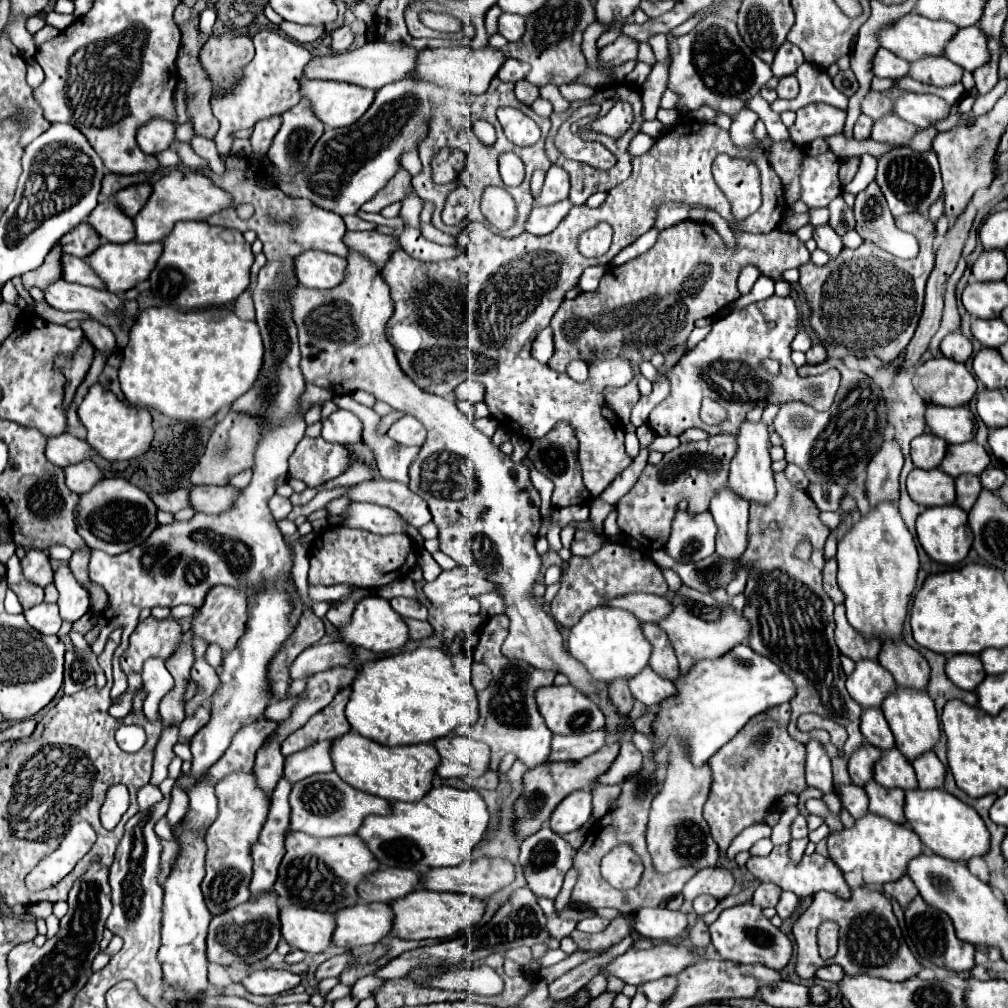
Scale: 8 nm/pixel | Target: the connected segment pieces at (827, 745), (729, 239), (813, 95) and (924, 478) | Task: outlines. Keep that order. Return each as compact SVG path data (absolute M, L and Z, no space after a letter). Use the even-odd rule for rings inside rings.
M784 472L776 474L776 486L778 496L772 504L750 504L750 544L740 560L742 564L754 562L744 592L744 616L748 616L752 624L748 646L776 662L798 686L798 694L790 702L792 718L788 726L788 734L796 742L806 744L810 740L808 734L796 730L798 716L806 712L820 714L822 718L830 718L846 728L848 740L844 744L844 756L838 754L838 748L830 740L822 742L826 754L832 760L834 786L838 790L840 786L850 784L850 776L846 770L848 756L854 752L854 748L860 748L860 744L864 744L864 736L860 732L862 708L846 692L846 674L840 666L840 650L834 642L834 602L822 588L824 542L832 530L820 520L820 510L814 500L806 492L796 490L786 480ZM790 502L794 502L794 506L790 506ZM770 520L778 520L782 530L774 532L772 528L768 528ZM802 540L808 540L812 544L812 554L806 562L794 556L794 550Z
M708 210L708 214L706 214L706 222L708 224L712 224L716 230L718 230L718 234L724 238L724 242L730 246L730 248L734 248L734 232L728 228L728 222L716 212L710 212Z
M804 62L798 68L796 78L800 82L800 94L794 100L780 100L780 98L774 100L772 102L774 112L798 110L800 106L806 106L808 102L826 102L840 110L848 108L848 98L840 90L834 88L826 70L822 70L810 62Z
M914 468L908 474L906 488L910 498L920 506L946 506L956 500L954 478L936 470L918 470Z

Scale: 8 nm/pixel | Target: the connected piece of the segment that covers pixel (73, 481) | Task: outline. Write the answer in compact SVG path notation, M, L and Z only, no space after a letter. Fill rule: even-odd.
M84 460L84 464L72 464L64 468L64 472L66 472L66 486L76 494L88 492L92 484L98 484L102 480L102 472L92 460Z

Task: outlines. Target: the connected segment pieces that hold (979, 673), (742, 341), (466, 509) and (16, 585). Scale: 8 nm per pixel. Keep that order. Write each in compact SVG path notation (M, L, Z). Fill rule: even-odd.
M954 654L946 664L946 676L958 686L966 690L978 688L984 680L986 672L978 656L974 654Z
M776 294L720 318L714 324L714 330L672 368L670 396L650 412L648 424L658 436L680 436L684 430L694 426L696 428L702 426L702 430L706 430L710 436L716 436L722 432L736 434L740 430L740 424L746 420L746 414L752 408L764 408L770 402L780 406L798 400L808 406L814 406L816 410L822 412L828 410L834 402L840 384L840 372L836 368L830 368L820 376L806 376L806 378L798 376L796 366L790 358L790 342L796 332L798 332L796 302L792 298L780 298ZM770 322L774 322L776 326L768 328ZM766 358L780 362L780 374L772 376L764 370L762 360ZM814 384L820 386L820 396L812 396L806 390L808 386ZM704 398L714 398L728 410L728 420L724 424L720 426L700 424L698 412L700 412L700 402Z
M350 252L346 278L340 286L332 290L312 290L298 284L292 290L290 304L300 336L302 352L300 368L308 382L322 388L332 388L336 394L352 394L356 390L370 392L376 400L382 400L396 410L404 410L406 414L416 416L426 426L428 436L424 446L420 448L418 460L412 462L412 468L408 472L410 476L408 488L428 502L428 508L434 516L434 524L438 528L440 550L448 554L452 560L456 560L470 574L482 576L500 586L498 594L504 598L508 606L506 614L510 618L510 634L502 644L504 656L508 656L510 660L532 664L534 668L540 670L560 672L568 676L570 684L576 690L584 692L586 696L598 694L596 684L592 684L592 676L588 676L588 672L584 672L584 666L576 658L572 658L570 652L566 650L564 638L558 632L558 624L554 622L554 618L542 606L530 600L532 584L536 582L542 566L540 556L534 550L542 516L540 516L540 494L538 490L534 490L530 482L528 468L524 464L514 466L514 462L508 456L504 456L488 436L474 428L472 420L464 416L454 402L420 390L412 382L412 378L404 376L402 368L398 366L394 348L392 344L388 344L384 334L386 322L394 314L394 302L390 298L390 288L384 282L378 266L372 264L372 260L364 260L358 252Z
M18 556L8 558L6 572L8 572L8 586L18 596L18 600L20 600L24 610L28 610L28 608L32 608L32 606L36 606L36 604L40 604L44 600L44 588L28 582L22 576L22 568L20 568Z

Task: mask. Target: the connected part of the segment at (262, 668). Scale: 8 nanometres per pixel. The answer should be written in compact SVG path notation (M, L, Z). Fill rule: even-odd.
M270 588L250 596L250 618L248 630L240 638L238 646L224 656L222 668L218 668L220 688L212 696L212 716L210 722L194 734L192 740L192 776L202 776L230 746L232 736L246 724L256 722L270 702L268 688L268 662L280 650L282 642L292 634L288 614L290 614L290 596L286 590Z

